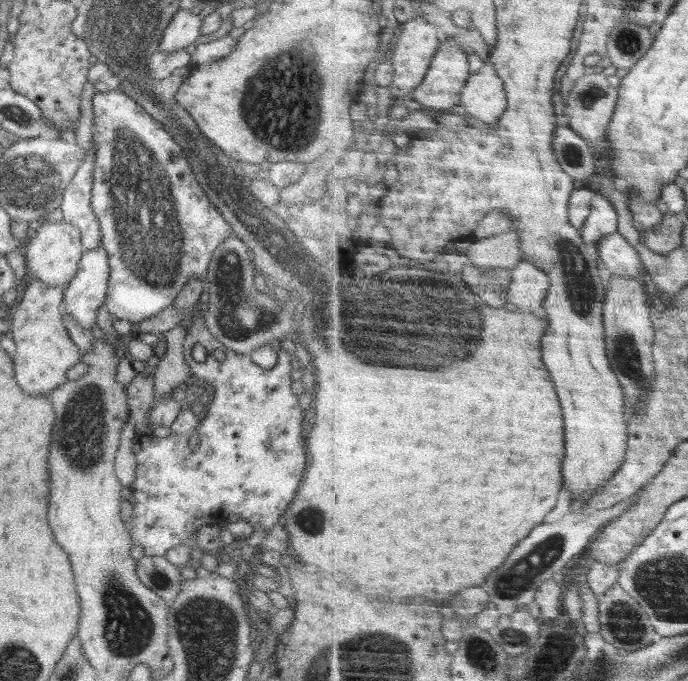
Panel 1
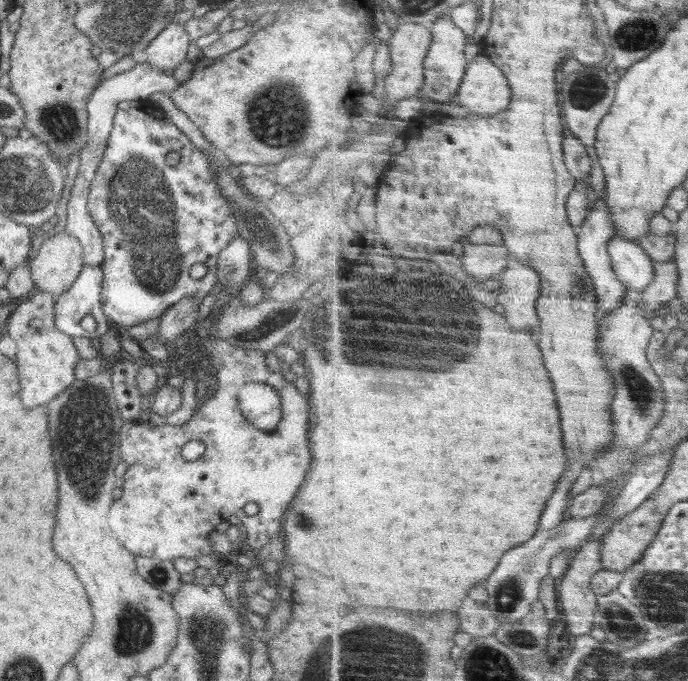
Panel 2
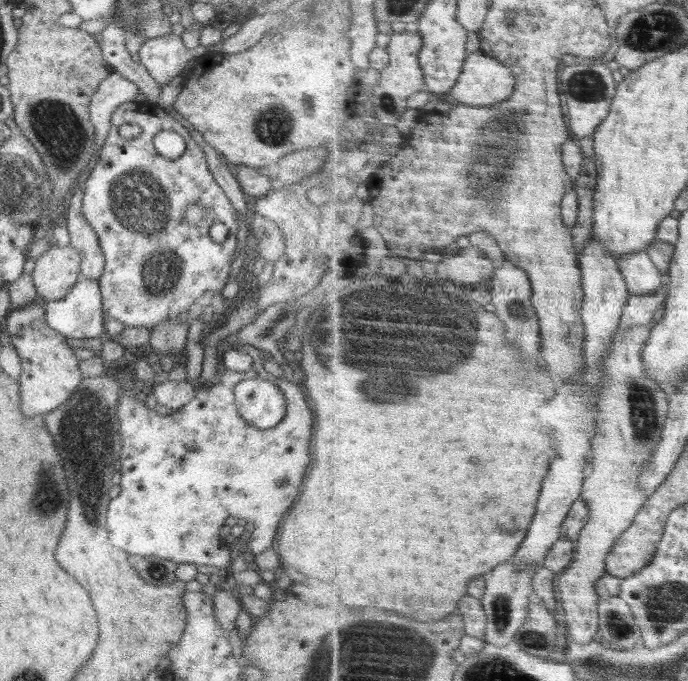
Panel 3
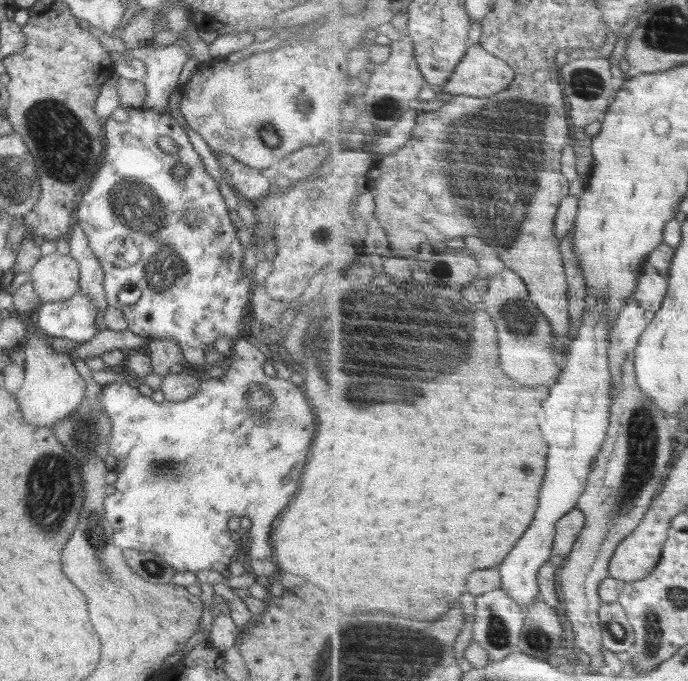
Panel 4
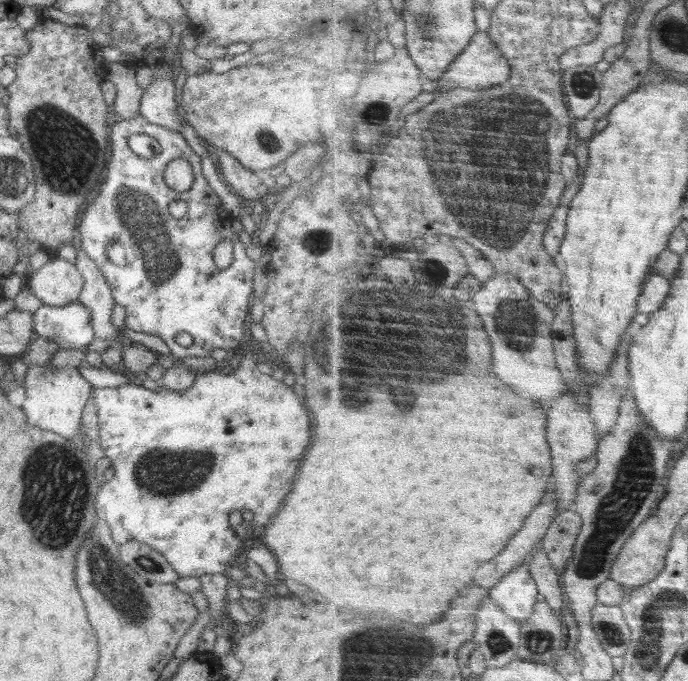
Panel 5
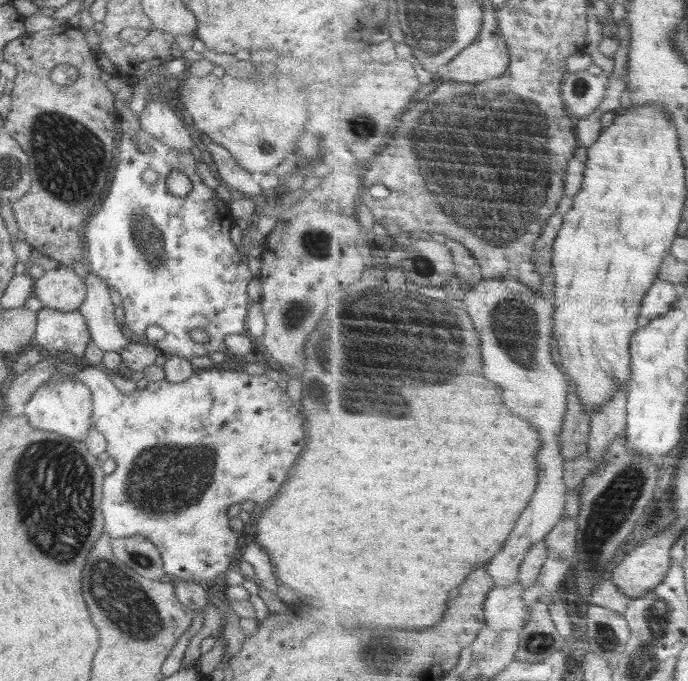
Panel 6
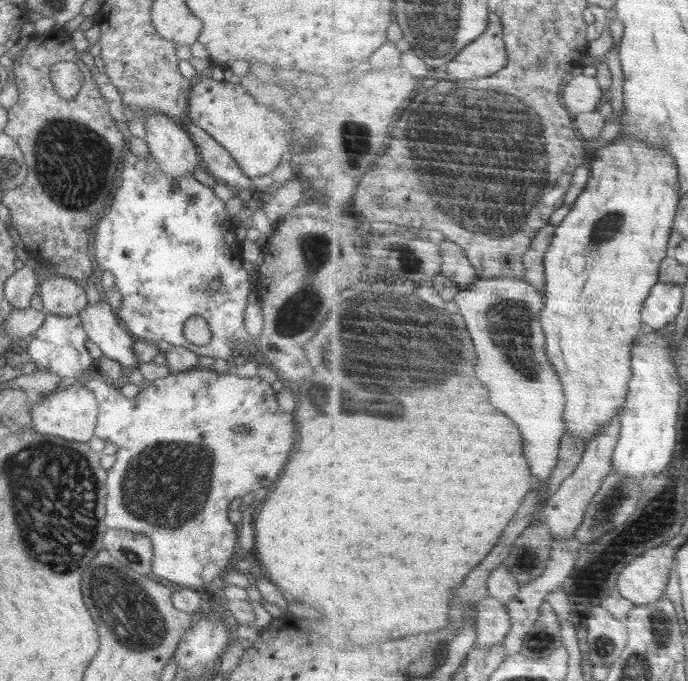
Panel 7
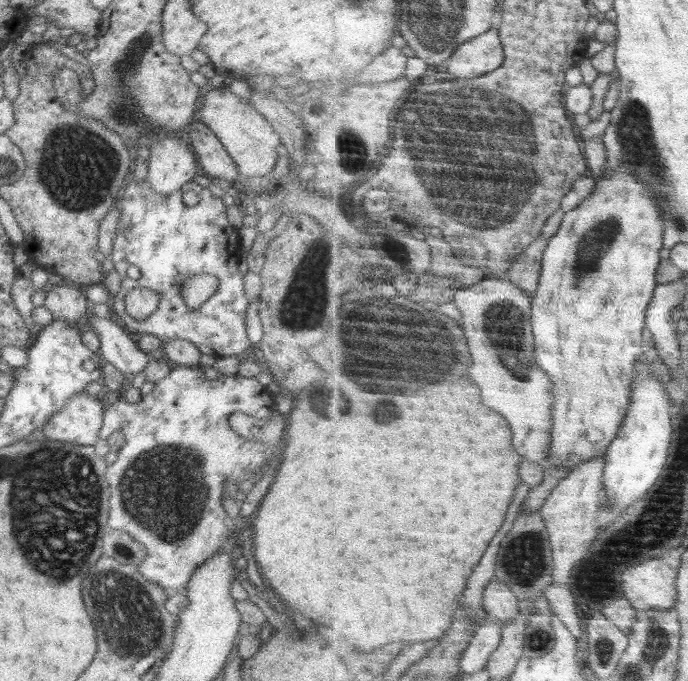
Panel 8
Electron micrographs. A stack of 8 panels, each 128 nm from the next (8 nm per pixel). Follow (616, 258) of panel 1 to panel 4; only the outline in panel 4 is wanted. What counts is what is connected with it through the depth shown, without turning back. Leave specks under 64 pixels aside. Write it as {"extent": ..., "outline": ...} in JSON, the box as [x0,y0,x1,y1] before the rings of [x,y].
{"extent":[634,261,669,310],"outline":[[[646,261],[634,296],[646,310],[662,308],[669,291],[669,278],[664,276],[650,261]]]}

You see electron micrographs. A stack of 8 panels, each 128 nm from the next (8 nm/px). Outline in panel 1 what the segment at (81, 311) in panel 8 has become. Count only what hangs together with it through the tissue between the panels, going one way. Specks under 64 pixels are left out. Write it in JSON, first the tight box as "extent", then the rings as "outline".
{"extent":[23,222,83,287],"outline":[[[46,222],[33,226],[31,235],[24,246],[23,253],[28,271],[34,278],[40,279],[51,287],[69,283],[78,270],[78,264],[83,256],[81,234],[78,228],[66,222]]]}

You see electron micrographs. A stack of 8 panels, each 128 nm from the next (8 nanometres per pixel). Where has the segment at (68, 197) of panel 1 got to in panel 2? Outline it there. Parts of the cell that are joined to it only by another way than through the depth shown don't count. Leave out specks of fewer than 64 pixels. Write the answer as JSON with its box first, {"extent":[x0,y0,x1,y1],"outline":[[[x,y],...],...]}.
{"extent":[66,63,178,266],"outline":[[[136,63],[136,65],[122,73],[110,76],[98,85],[91,94],[87,102],[87,143],[80,151],[80,166],[75,178],[74,186],[68,198],[68,208],[66,208],[66,233],[74,235],[83,249],[84,266],[101,266],[103,262],[103,236],[94,224],[87,210],[90,186],[94,178],[96,169],[103,157],[104,149],[107,145],[111,130],[113,129],[113,118],[117,109],[117,102],[138,101],[146,99],[154,92],[169,93],[177,86],[178,82],[174,77],[166,75],[163,70],[152,66],[150,63]]]}

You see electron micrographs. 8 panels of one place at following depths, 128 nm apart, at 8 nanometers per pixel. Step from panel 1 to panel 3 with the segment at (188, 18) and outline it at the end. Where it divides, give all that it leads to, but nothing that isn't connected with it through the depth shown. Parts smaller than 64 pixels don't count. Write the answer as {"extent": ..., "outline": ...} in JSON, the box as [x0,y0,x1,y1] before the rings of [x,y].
{"extent":[139,32,199,88],"outline":[[[170,32],[147,39],[139,50],[141,64],[144,65],[156,84],[162,88],[172,78],[184,70],[190,59],[194,59],[199,50],[186,48],[182,39]]]}

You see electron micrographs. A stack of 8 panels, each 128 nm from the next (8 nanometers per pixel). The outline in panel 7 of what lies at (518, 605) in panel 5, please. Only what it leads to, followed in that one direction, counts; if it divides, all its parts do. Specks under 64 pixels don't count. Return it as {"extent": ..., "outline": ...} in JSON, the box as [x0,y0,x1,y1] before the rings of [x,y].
{"extent":[474,596,515,649],"outline":[[[489,596],[478,604],[478,611],[479,618],[476,626],[478,633],[474,647],[489,649],[496,643],[506,640],[515,625],[509,605]]]}

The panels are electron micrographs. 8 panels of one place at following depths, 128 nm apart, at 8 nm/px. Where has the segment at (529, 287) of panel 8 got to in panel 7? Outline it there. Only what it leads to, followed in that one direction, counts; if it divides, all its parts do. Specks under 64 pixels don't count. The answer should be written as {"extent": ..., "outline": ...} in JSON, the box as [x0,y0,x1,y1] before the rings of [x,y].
{"extent":[523,226,556,291],"outline":[[[546,226],[535,238],[530,252],[523,261],[524,279],[541,291],[547,288],[546,256],[555,240],[556,231],[556,226]]]}

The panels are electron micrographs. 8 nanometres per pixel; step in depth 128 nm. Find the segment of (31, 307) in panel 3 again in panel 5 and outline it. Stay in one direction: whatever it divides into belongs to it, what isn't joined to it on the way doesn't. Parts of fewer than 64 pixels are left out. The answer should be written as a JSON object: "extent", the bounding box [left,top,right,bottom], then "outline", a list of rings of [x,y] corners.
{"extent":[20,365,93,438],"outline":[[[45,365],[28,366],[23,389],[25,399],[20,408],[28,416],[28,422],[42,428],[52,430],[64,438],[72,438],[76,430],[82,428],[81,416],[88,399],[91,396],[93,386],[88,383],[78,369],[64,368],[51,369]]]}

